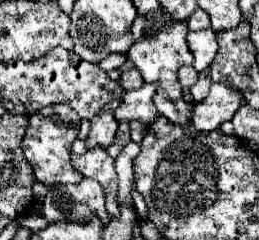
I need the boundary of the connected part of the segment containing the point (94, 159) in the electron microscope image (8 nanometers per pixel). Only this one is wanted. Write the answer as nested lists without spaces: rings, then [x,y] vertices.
[[[88,149],[84,155],[72,155],[72,165],[84,177],[92,177],[100,181],[106,193],[106,211],[110,217],[118,217],[118,177],[114,171],[114,159],[106,153],[106,149]]]

